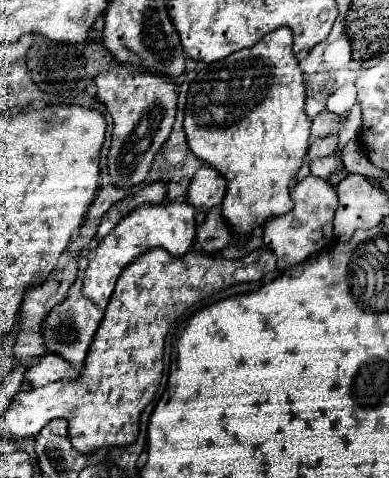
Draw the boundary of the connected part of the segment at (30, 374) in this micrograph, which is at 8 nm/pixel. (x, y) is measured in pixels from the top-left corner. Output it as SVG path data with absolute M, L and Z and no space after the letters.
M49 353L45 357L39 357L27 369L27 375L25 375L25 379L29 379L31 387L43 387L43 385L55 383L59 379L73 381L77 377L79 377L79 371L71 363L65 363L63 359L57 359L57 355L49 355Z

